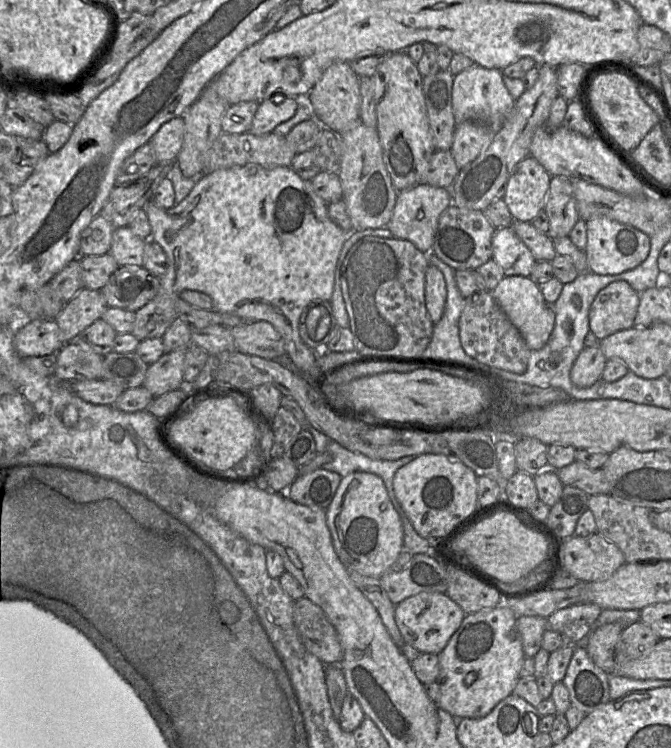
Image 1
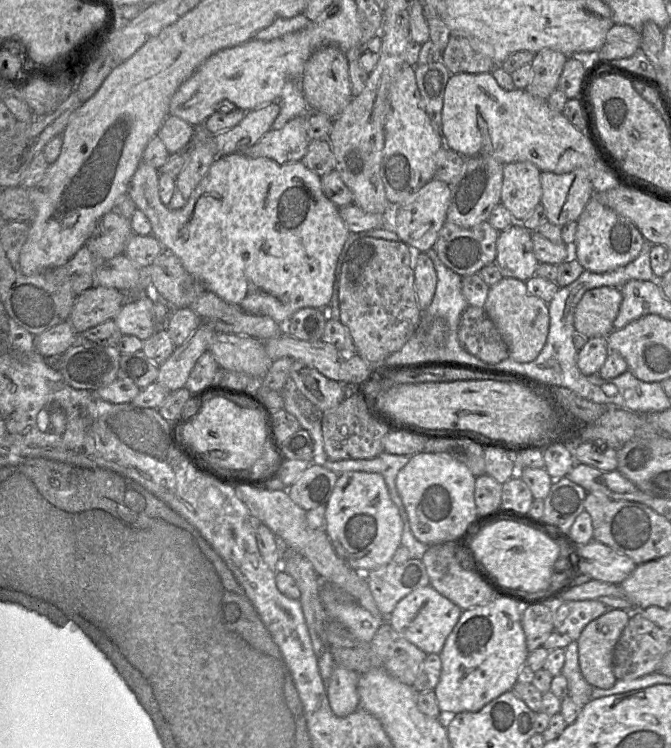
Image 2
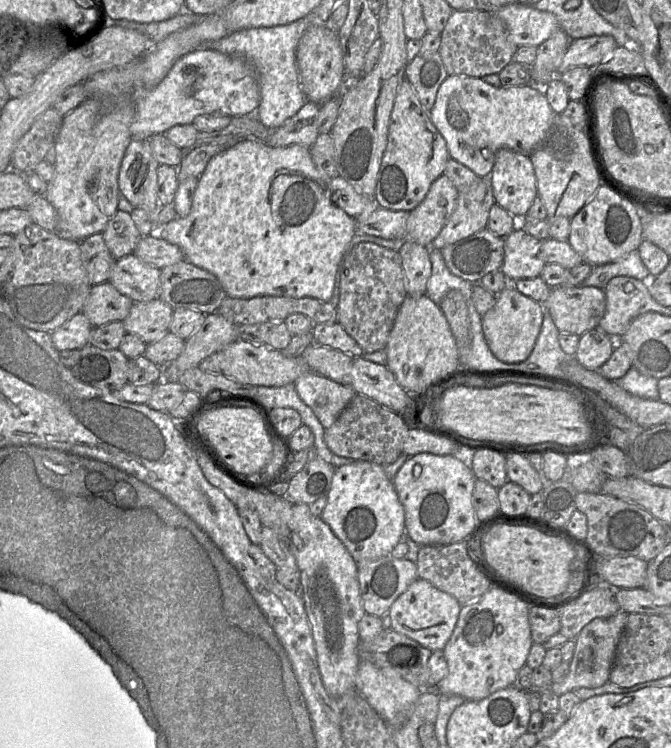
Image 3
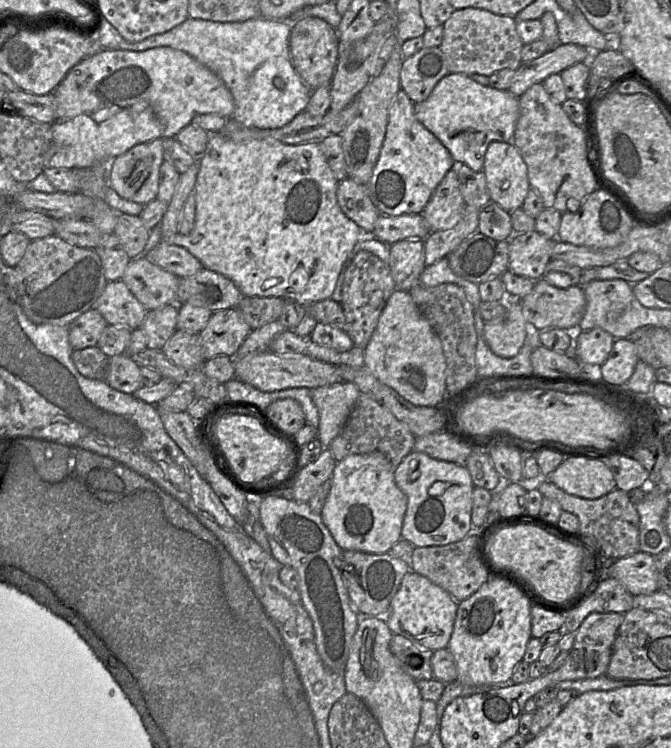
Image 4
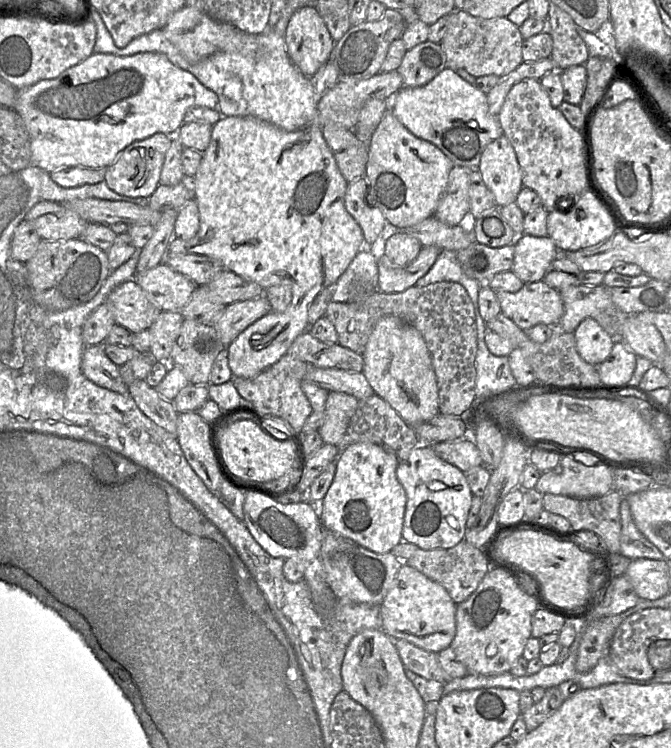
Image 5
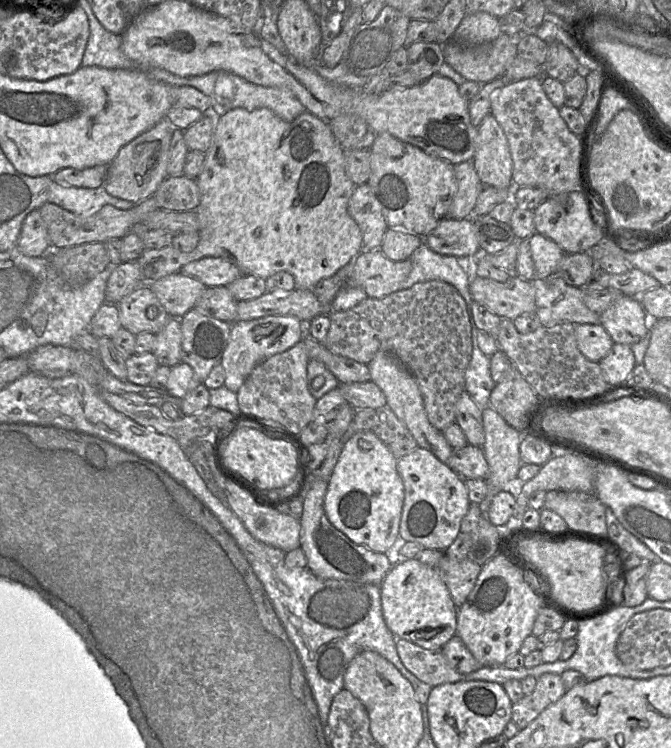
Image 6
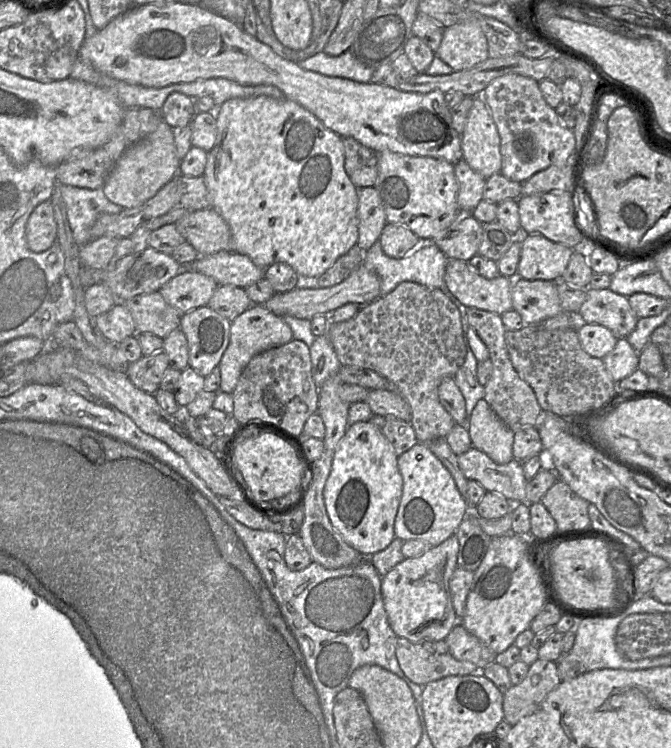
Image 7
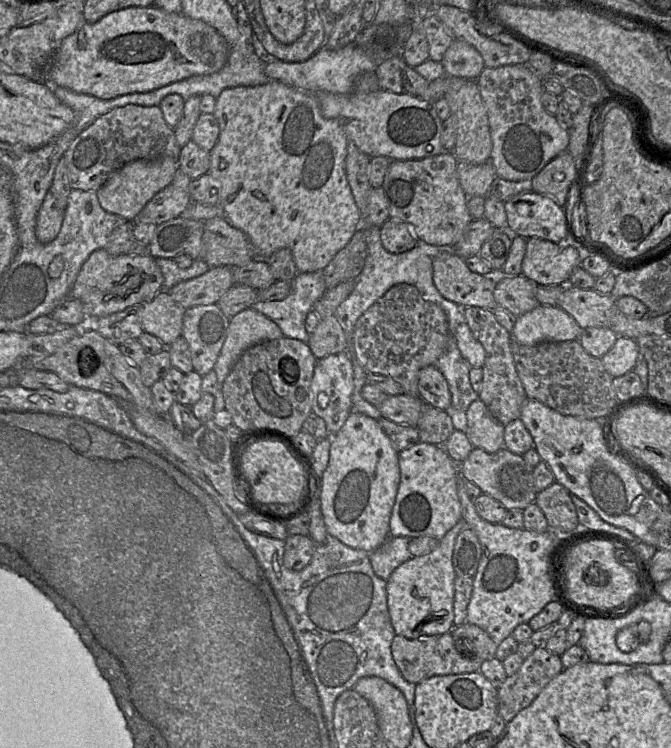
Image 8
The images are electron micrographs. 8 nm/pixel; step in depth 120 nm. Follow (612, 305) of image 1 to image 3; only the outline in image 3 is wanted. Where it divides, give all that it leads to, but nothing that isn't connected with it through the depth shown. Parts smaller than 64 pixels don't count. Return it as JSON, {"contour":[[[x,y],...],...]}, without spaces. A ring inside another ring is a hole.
{"contour":[[[590,286],[552,288],[542,303],[559,332],[578,336],[595,329],[605,313],[603,289]]]}

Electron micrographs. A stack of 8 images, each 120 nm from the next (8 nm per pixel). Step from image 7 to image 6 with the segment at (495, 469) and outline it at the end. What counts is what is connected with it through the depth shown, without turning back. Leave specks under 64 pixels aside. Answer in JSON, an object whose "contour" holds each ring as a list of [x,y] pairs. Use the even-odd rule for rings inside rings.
{"contour":[[[467,444],[462,448],[453,448],[446,463],[462,478],[488,478],[489,466],[482,447]]]}

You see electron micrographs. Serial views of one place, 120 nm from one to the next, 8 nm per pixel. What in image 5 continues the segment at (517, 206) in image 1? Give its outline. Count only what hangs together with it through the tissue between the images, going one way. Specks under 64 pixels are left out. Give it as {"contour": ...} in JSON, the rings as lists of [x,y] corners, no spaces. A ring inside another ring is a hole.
{"contour":[[[502,135],[484,149],[478,171],[498,207],[515,202],[522,185],[522,171],[515,150]]]}

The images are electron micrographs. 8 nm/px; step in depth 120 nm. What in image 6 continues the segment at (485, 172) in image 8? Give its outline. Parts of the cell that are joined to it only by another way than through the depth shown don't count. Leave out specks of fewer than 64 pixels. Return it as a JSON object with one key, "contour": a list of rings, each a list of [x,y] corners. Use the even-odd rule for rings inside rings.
{"contour":[[[464,161],[454,165],[456,193],[450,203],[446,218],[474,218],[472,209],[481,190],[481,180],[472,161]]]}

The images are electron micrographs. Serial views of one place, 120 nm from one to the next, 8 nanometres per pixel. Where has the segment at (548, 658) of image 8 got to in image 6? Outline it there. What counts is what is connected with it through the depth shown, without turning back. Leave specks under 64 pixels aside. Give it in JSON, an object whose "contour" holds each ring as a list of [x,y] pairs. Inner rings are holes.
{"contour":[[[544,673],[537,678],[534,691],[512,705],[511,720],[520,730],[528,726],[543,710],[557,702],[567,691],[561,675]]]}

